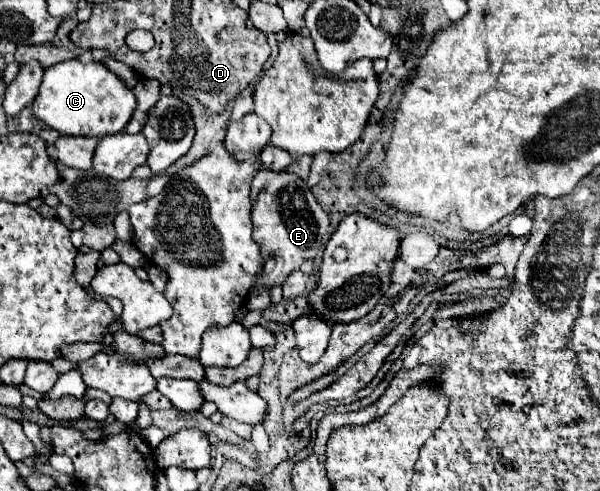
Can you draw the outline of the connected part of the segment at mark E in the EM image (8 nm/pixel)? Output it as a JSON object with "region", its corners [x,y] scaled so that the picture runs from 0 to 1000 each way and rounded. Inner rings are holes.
{"region":[[[435,342],[418,371],[418,448],[422,489],[435,505],[438,546],[408,615],[412,631],[442,631],[452,623],[448,591],[468,582],[475,566],[498,550],[508,530],[522,530],[548,473],[548,436],[532,420],[508,367],[482,350],[452,350]]]}

